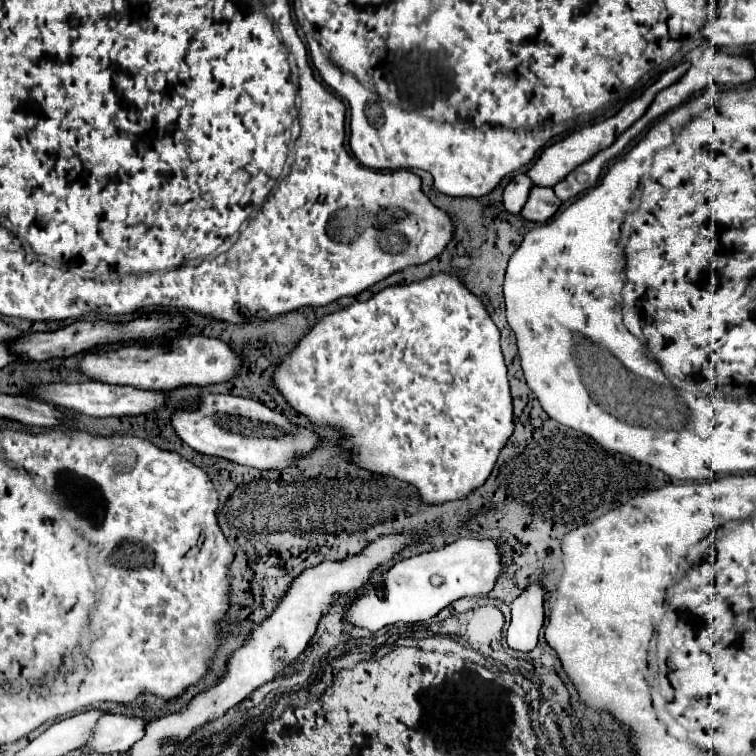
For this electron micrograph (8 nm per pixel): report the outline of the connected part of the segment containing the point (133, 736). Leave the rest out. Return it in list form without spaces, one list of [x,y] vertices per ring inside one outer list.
[[[117,714],[117,716],[103,716],[95,726],[95,752],[99,754],[115,754],[125,752],[133,742],[143,736],[143,728],[149,724],[147,718],[131,716],[131,714]]]

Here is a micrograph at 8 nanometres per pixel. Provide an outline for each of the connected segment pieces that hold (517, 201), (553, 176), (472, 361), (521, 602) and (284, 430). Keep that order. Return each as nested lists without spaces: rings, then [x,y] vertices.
[[[517,174],[511,178],[511,182],[503,188],[503,206],[511,214],[519,214],[523,204],[527,202],[529,190],[533,182],[525,174]]]
[[[683,62],[683,64],[679,64],[679,66],[671,68],[671,70],[667,70],[665,74],[661,74],[661,78],[659,78],[653,86],[649,86],[639,98],[635,98],[635,100],[631,100],[629,104],[625,104],[623,110],[619,110],[615,116],[611,116],[611,118],[607,118],[607,120],[603,120],[603,122],[585,126],[585,128],[581,128],[581,130],[569,134],[567,138],[563,138],[563,140],[551,144],[551,146],[547,146],[547,148],[541,152],[541,156],[537,158],[537,162],[527,170],[527,176],[529,176],[537,186],[555,186],[555,184],[557,184],[559,180],[563,180],[573,168],[577,168],[579,164],[583,164],[585,160],[589,160],[595,152],[599,152],[601,148],[611,146],[611,144],[617,140],[619,134],[623,134],[635,120],[639,120],[639,118],[645,114],[645,110],[647,110],[649,104],[653,102],[655,94],[661,92],[663,88],[671,86],[673,82],[677,82],[677,80],[687,72],[689,66],[691,66],[689,62]]]
[[[437,272],[429,278],[415,280],[405,286],[387,286],[385,290],[377,292],[365,302],[353,302],[347,308],[339,308],[323,316],[297,342],[297,346],[275,366],[271,374],[271,386],[281,392],[281,396],[291,408],[307,416],[309,422],[317,426],[337,428],[341,434],[337,446],[343,448],[341,454],[347,460],[351,460],[363,470],[383,474],[383,476],[395,476],[397,480],[409,482],[411,486],[419,490],[421,500],[433,506],[467,498],[475,488],[483,486],[489,474],[493,472],[499,452],[503,450],[503,446],[513,434],[513,404],[511,404],[511,390],[509,390],[509,380],[507,380],[507,366],[505,366],[501,342],[499,342],[499,330],[495,322],[491,320],[489,312],[485,310],[483,302],[455,274],[447,274],[447,272]]]
[[[531,584],[511,604],[511,624],[507,630],[507,646],[517,652],[531,652],[537,646],[543,626],[543,588]]]
[[[201,394],[197,408],[173,410],[169,424],[193,450],[259,470],[285,468],[291,460],[311,452],[317,442],[317,436],[311,430],[291,424],[285,416],[269,410],[261,402],[231,394]]]

